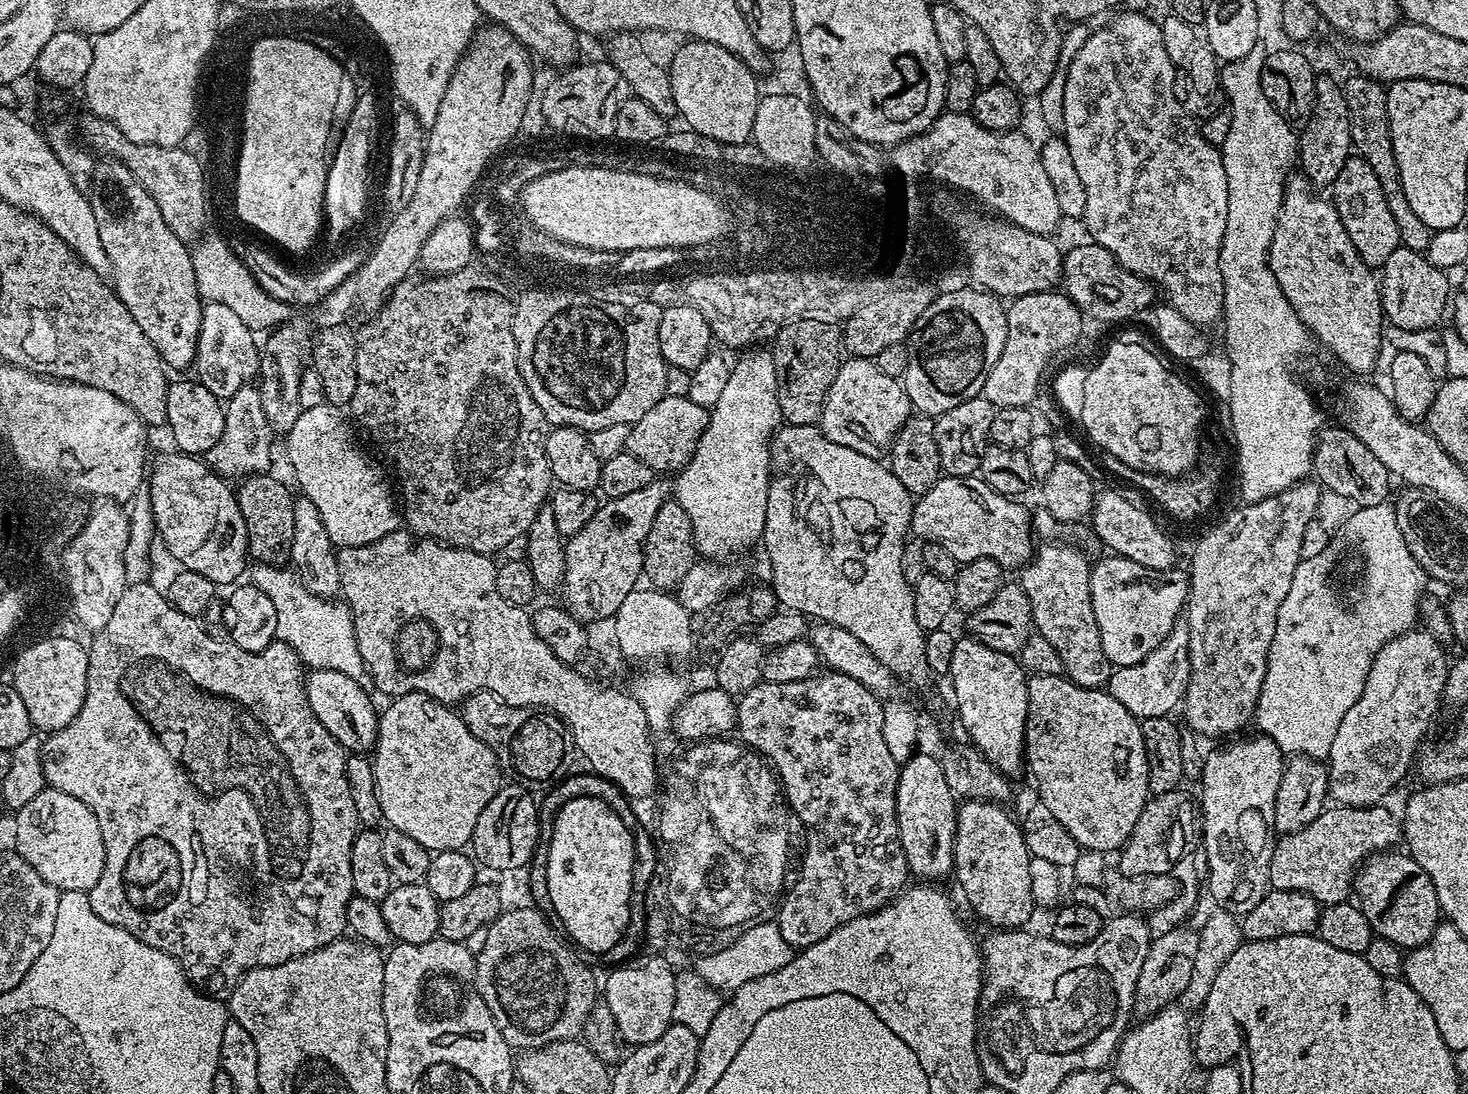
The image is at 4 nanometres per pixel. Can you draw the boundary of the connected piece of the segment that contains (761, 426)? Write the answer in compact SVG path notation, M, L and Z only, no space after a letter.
M748 350L729 370L726 386L716 405L710 409L708 425L696 447L691 462L680 469L674 480L674 498L686 510L692 523L697 553L705 561L727 561L735 552L748 548L764 535L766 498L772 467L770 445L772 433L781 423L776 397L775 370L772 353L768 350Z

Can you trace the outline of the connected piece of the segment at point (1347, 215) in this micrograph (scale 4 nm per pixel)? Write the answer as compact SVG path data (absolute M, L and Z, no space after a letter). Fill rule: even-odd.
M1359 154L1349 156L1346 166L1338 170L1338 178L1330 185L1330 192L1333 192L1331 195L1342 226L1346 226L1346 234L1350 234L1350 242L1354 242L1354 250L1362 262L1373 270L1383 269L1386 258L1401 247L1401 242L1394 214L1390 214L1386 194L1382 194L1382 182L1378 182L1378 174L1374 174L1370 162L1363 160Z

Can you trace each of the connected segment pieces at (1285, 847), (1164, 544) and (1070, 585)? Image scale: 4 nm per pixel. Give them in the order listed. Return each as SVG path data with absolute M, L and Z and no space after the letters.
M1328 806L1325 807L1322 814L1318 814L1318 818L1314 818L1314 822L1310 822L1310 826L1302 826L1302 830L1297 832L1289 832L1281 835L1279 839L1272 845L1272 857L1270 858L1269 868L1269 885L1272 888L1278 890L1294 890L1295 892L1301 892L1302 894L1310 894L1310 898L1314 898L1316 903L1321 906L1327 906L1330 904L1342 904L1345 903L1353 895L1354 881L1356 879L1356 873L1360 871L1360 865L1368 859L1369 856L1376 855L1377 852L1387 852L1395 849L1402 840L1402 824L1399 819L1396 820L1392 817L1392 812L1385 806L1373 806L1371 808L1345 808L1343 806Z
M1120 492L1095 493L1090 523L1092 532L1105 544L1109 553L1130 558L1138 566L1168 570L1176 560L1176 548L1172 540L1156 525L1156 520L1144 508L1139 508L1132 500L1127 500Z
M1044 542L1022 569L1020 583L1031 604L1033 629L1057 650L1068 679L1083 688L1107 685L1114 666L1102 650L1101 634L1090 599L1091 563L1064 542Z

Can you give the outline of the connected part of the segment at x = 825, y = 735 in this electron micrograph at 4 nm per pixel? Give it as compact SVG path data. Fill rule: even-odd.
M831 670L798 682L761 682L739 697L736 705L739 739L775 769L789 809L807 829L800 879L787 889L778 908L782 938L786 938L793 950L814 946L814 942L822 942L838 926L846 926L854 918L892 903L909 883L908 863L896 821L900 764L890 754L883 737L883 710L881 699L861 682Z

